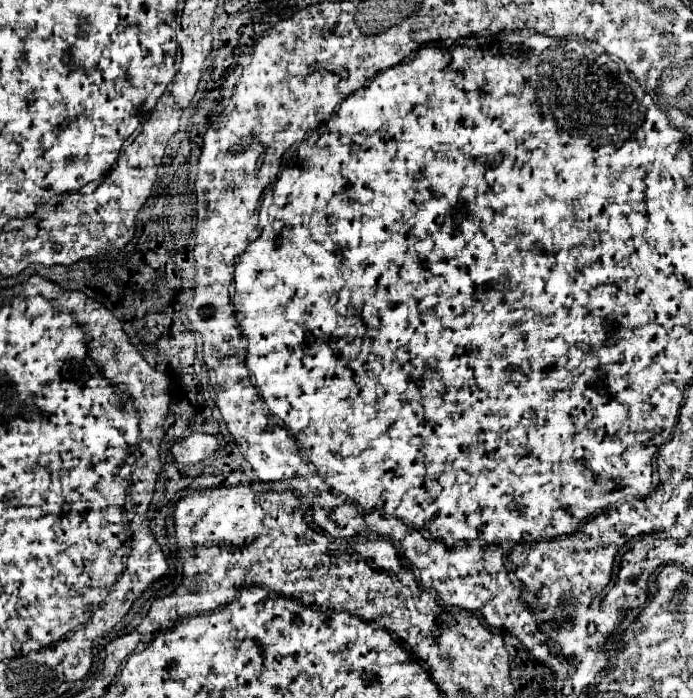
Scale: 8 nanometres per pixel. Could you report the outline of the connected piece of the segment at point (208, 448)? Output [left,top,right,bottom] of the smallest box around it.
[172,434,218,466]

